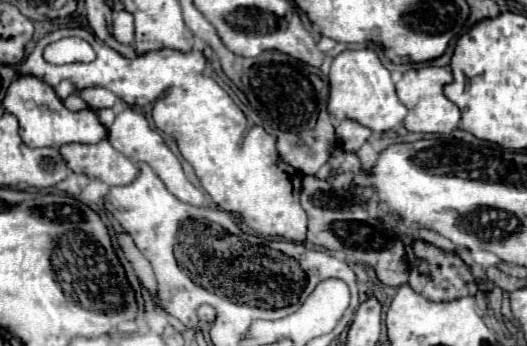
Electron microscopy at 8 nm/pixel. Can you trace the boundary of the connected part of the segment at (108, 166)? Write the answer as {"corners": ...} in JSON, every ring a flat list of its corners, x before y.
{"corners":[[109,140,99,144,65,144,61,146,61,156,75,174,97,178,109,186,131,184,139,174,137,164,117,152]]}

